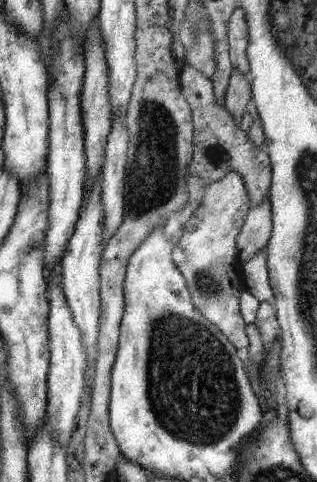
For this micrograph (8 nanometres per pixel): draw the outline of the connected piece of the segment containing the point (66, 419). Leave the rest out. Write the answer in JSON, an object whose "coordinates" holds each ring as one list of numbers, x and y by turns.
{"coordinates":[[62,263,53,269,47,277,47,293,51,296,51,313,47,319,50,334,51,369,48,372,48,423,57,433,61,444,69,442,72,430,75,428,77,413,82,401,80,400,85,388,85,371,87,367,87,353,80,328,75,324,70,306,66,301,61,276]]}

